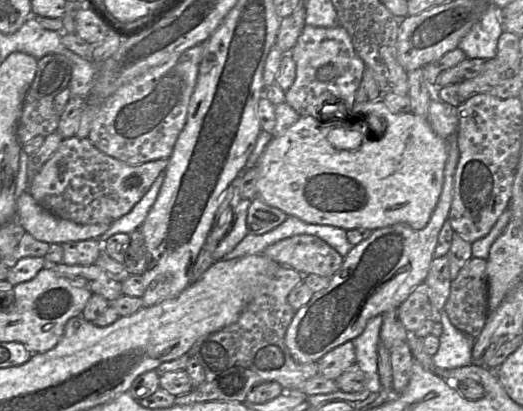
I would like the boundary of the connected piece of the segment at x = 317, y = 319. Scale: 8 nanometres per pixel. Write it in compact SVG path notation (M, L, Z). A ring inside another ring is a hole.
M438 88L427 119L433 131L448 143L443 189L429 222L420 230L415 230L406 223L379 228L352 247L344 257L340 269L330 278L328 286L314 293L309 302L294 314L286 330L285 343L295 361L318 361L332 349L357 338L370 319L397 309L427 277L440 230L449 217L453 177L459 159L456 141L459 126L457 107L444 102L439 96Z

